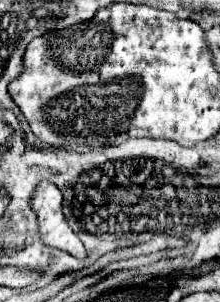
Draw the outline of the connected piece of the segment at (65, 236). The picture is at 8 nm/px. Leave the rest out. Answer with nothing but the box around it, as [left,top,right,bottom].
[33,182,87,258]

